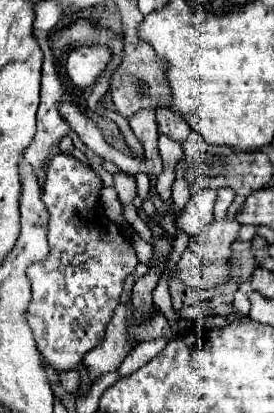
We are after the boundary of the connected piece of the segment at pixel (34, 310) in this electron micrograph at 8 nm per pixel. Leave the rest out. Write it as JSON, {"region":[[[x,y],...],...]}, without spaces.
{"region":[[[62,153],[50,159],[42,189],[42,201],[50,215],[50,253],[44,261],[36,261],[26,269],[32,285],[26,321],[34,333],[44,369],[56,375],[74,371],[84,353],[100,345],[106,325],[118,307],[124,281],[138,265],[132,243],[96,201],[100,189],[102,179],[90,165]]]}

